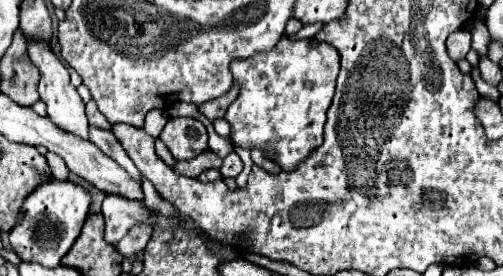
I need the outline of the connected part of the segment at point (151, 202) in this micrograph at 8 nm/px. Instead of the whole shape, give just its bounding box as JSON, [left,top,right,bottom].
[142,176,179,217]

